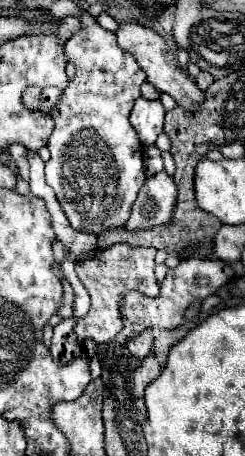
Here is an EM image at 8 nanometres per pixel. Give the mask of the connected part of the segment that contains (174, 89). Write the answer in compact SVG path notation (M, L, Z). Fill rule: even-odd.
M127 22L127 24L121 24L119 30L117 30L117 42L123 50L131 50L131 54L135 54L139 66L145 70L147 74L147 82L153 84L159 92L165 92L169 96L175 98L175 102L185 108L187 112L191 112L191 108L197 108L199 102L197 100L203 100L205 92L201 92L195 82L183 74L185 70L181 70L177 66L177 54L171 50L171 46L151 28L145 28L137 22Z

